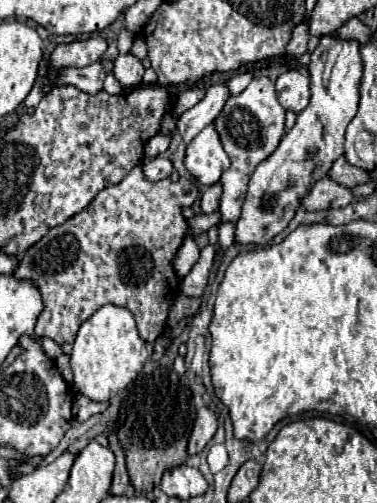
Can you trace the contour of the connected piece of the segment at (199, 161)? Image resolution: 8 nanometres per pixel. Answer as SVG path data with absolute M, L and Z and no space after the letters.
M212 123L186 145L184 165L188 173L202 185L214 185L220 181L222 171L230 166L230 158Z

